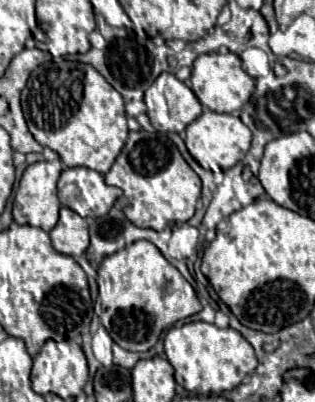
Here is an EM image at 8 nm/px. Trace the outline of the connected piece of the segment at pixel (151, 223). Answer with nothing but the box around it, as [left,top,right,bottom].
[105,131,201,231]

